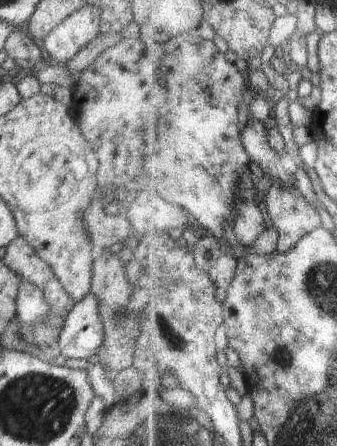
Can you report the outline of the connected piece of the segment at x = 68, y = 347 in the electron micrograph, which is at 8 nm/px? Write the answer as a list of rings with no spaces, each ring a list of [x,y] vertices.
[[[89,292],[81,302],[75,302],[66,315],[57,341],[57,356],[61,360],[78,358],[87,361],[103,343],[103,321],[97,298]]]

